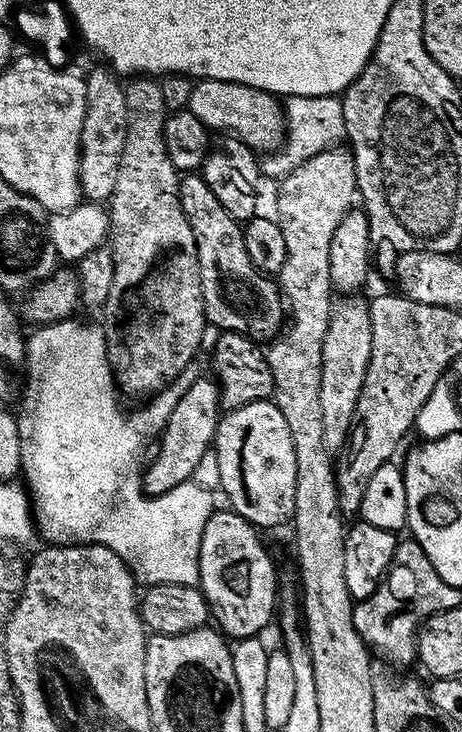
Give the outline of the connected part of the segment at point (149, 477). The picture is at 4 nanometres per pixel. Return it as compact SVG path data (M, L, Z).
M199 378L182 393L170 413L162 435L159 437L160 449L152 460L152 465L142 472L143 491L150 497L161 496L174 486L182 486L193 479L192 476L200 468L204 455L209 455L216 439L216 425L222 415L220 406L220 385L215 379Z

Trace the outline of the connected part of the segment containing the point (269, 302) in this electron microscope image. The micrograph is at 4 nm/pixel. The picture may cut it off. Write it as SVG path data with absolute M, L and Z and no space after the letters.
M181 175L180 205L186 214L186 222L190 222L190 230L194 232L205 321L211 327L213 324L216 330L240 332L257 342L271 341L285 327L286 305L279 283L250 262L243 227L222 210L222 202L214 198L203 175Z

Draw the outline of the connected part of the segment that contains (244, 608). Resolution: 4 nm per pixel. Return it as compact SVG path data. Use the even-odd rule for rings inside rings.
M231 510L213 511L212 517L206 522L206 530L202 530L198 587L206 598L215 627L233 641L244 640L248 636L260 636L263 628L271 622L272 611L276 608L276 564L272 561L271 554L264 549L259 535L261 533L249 520Z

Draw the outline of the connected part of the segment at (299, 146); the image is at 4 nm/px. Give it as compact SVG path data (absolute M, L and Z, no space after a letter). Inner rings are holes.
M289 96L283 101L284 142L279 149L267 157L262 164L265 177L283 178L294 171L302 162L322 154L328 148L335 148L345 139L343 124L343 102L334 96Z

